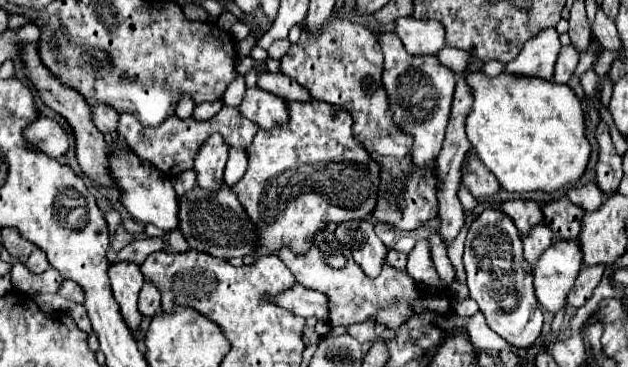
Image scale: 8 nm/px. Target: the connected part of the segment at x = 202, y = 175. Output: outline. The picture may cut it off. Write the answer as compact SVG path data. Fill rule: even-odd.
M215 133L205 141L205 145L199 149L195 157L195 173L197 173L197 185L201 189L209 191L219 191L223 189L223 169L227 161L227 143L225 139Z

